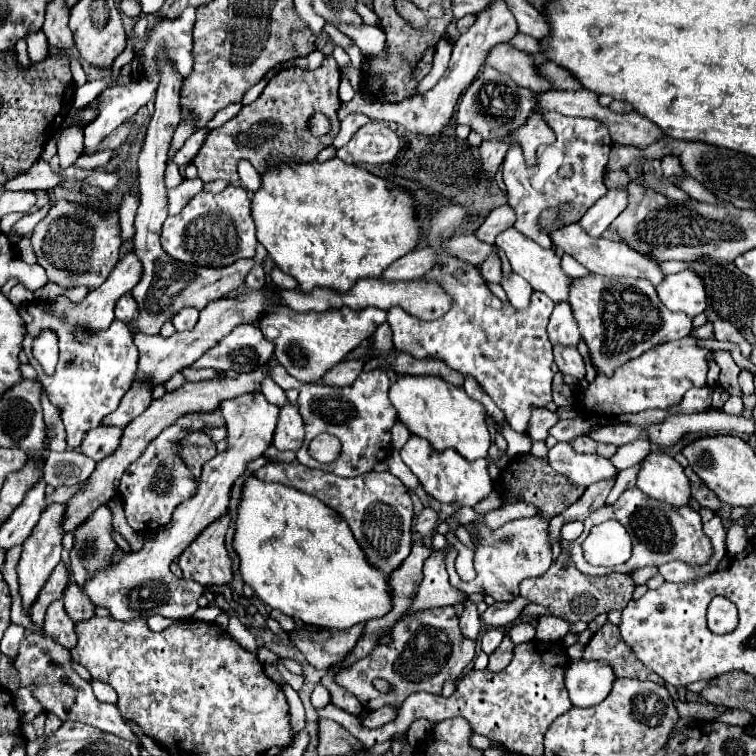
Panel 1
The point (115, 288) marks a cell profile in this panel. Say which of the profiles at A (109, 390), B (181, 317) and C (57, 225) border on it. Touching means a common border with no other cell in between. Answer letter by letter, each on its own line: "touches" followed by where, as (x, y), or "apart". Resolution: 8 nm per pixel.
A: touches (75, 323)
B: apart
C: touches (106, 278)

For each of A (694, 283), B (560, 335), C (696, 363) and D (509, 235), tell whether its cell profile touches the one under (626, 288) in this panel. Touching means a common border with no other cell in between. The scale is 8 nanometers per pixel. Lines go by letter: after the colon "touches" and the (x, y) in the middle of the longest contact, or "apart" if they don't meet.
A: touches (667, 307)
B: touches (575, 319)
C: touches (641, 355)
D: touches (569, 290)

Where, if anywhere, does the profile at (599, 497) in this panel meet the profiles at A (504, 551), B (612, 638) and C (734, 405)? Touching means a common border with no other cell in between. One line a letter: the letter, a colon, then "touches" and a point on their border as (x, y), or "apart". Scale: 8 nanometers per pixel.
A: touches (548, 534)
B: apart
C: apart

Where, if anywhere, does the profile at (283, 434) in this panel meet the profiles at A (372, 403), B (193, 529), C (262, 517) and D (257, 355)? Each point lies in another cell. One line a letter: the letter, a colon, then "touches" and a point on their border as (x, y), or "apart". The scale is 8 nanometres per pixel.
A: touches (303, 426)
B: touches (275, 425)
C: apart
D: apart

